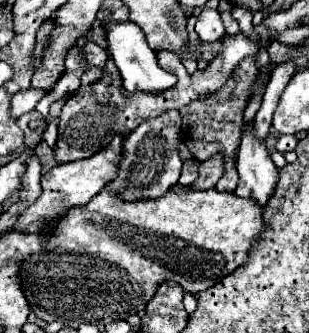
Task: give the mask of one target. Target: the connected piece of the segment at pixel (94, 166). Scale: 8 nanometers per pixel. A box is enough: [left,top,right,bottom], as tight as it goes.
[16,136,124,230]

